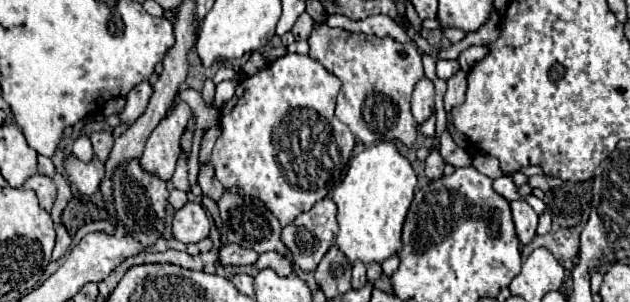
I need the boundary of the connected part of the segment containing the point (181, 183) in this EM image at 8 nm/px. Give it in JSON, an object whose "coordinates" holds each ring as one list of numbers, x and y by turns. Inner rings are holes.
{"coordinates":[[181,157,181,159,177,161,177,169,175,169,173,177,171,177,171,183,173,183,179,191,185,191,185,193,189,193,189,191,191,191,191,183,189,183,189,179,187,179,187,165,185,165,185,157]]}

